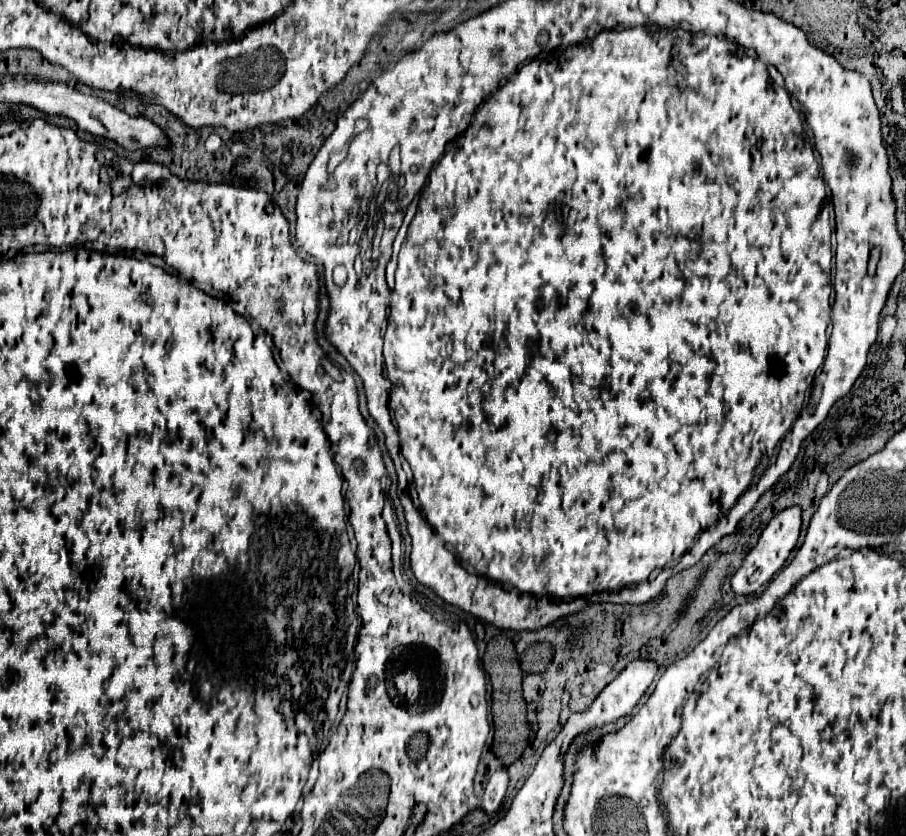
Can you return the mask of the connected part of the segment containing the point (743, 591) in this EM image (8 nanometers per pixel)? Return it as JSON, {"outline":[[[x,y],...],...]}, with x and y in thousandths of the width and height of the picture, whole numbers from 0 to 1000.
{"outline":[[[873,605],[866,608],[864,612],[860,612],[855,620],[851,620],[851,624],[844,629],[844,634],[840,636],[836,651],[827,658],[827,663],[822,665],[820,675],[813,679],[813,684],[807,689],[807,701],[809,708],[813,713],[829,713],[833,711],[844,696],[849,696],[853,691],[853,687],[860,684],[860,679],[864,677],[864,672],[869,670],[869,665],[873,663],[873,658],[880,651],[884,636],[884,608],[882,605]]]}

